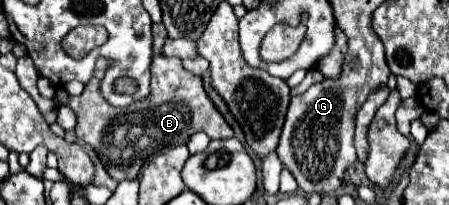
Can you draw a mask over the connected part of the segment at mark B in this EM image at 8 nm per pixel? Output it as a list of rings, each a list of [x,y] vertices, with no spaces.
[[[154,24],[154,58],[152,58],[152,92],[148,98],[134,102],[128,108],[112,108],[102,100],[98,90],[98,78],[94,78],[80,96],[70,96],[66,106],[76,114],[76,134],[78,140],[94,146],[104,168],[118,182],[132,180],[138,176],[142,164],[152,156],[186,144],[192,134],[206,132],[210,138],[232,138],[234,130],[218,112],[218,108],[208,98],[202,78],[184,70],[178,58],[162,56],[162,44],[166,40],[164,24]]]

